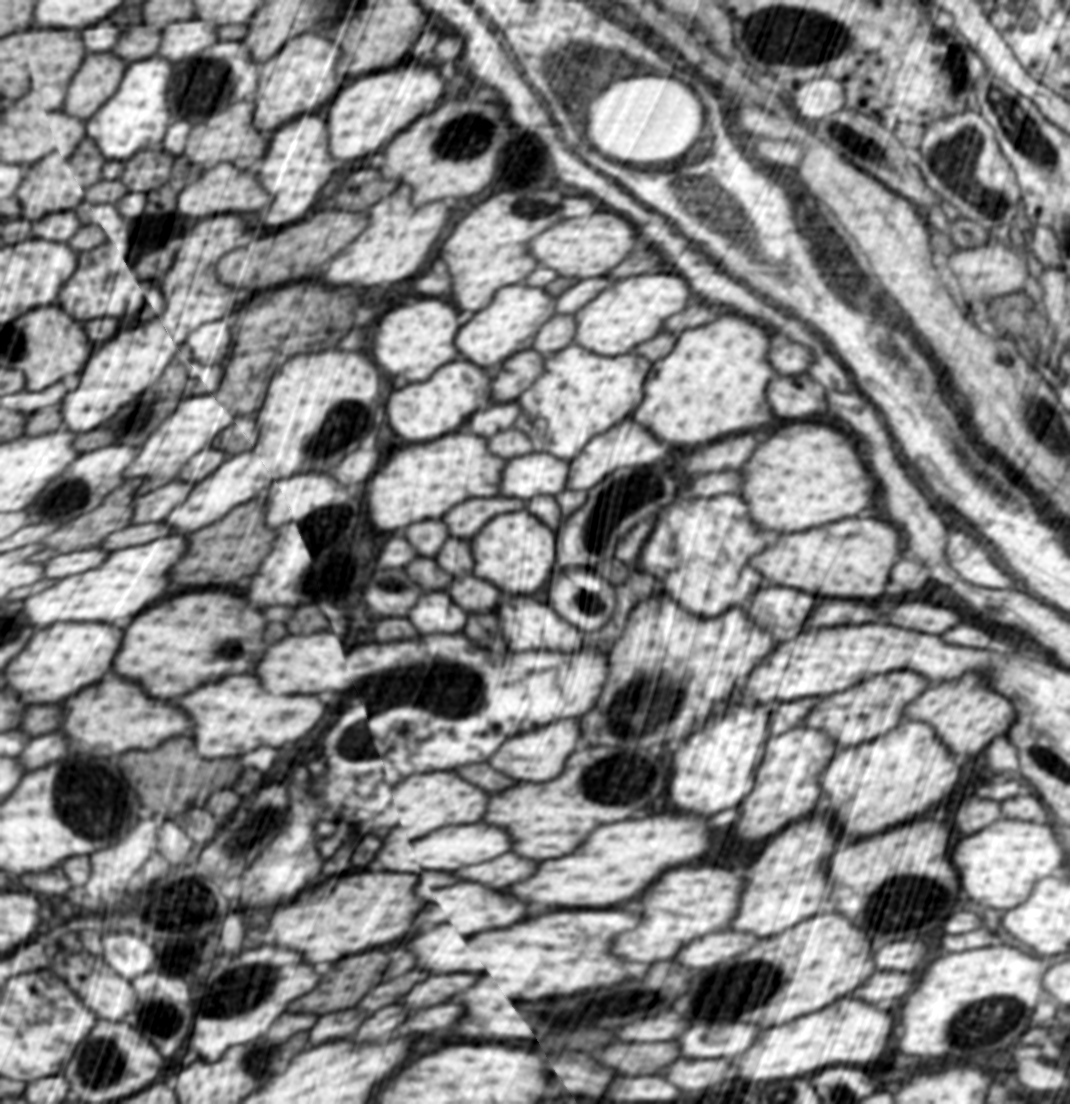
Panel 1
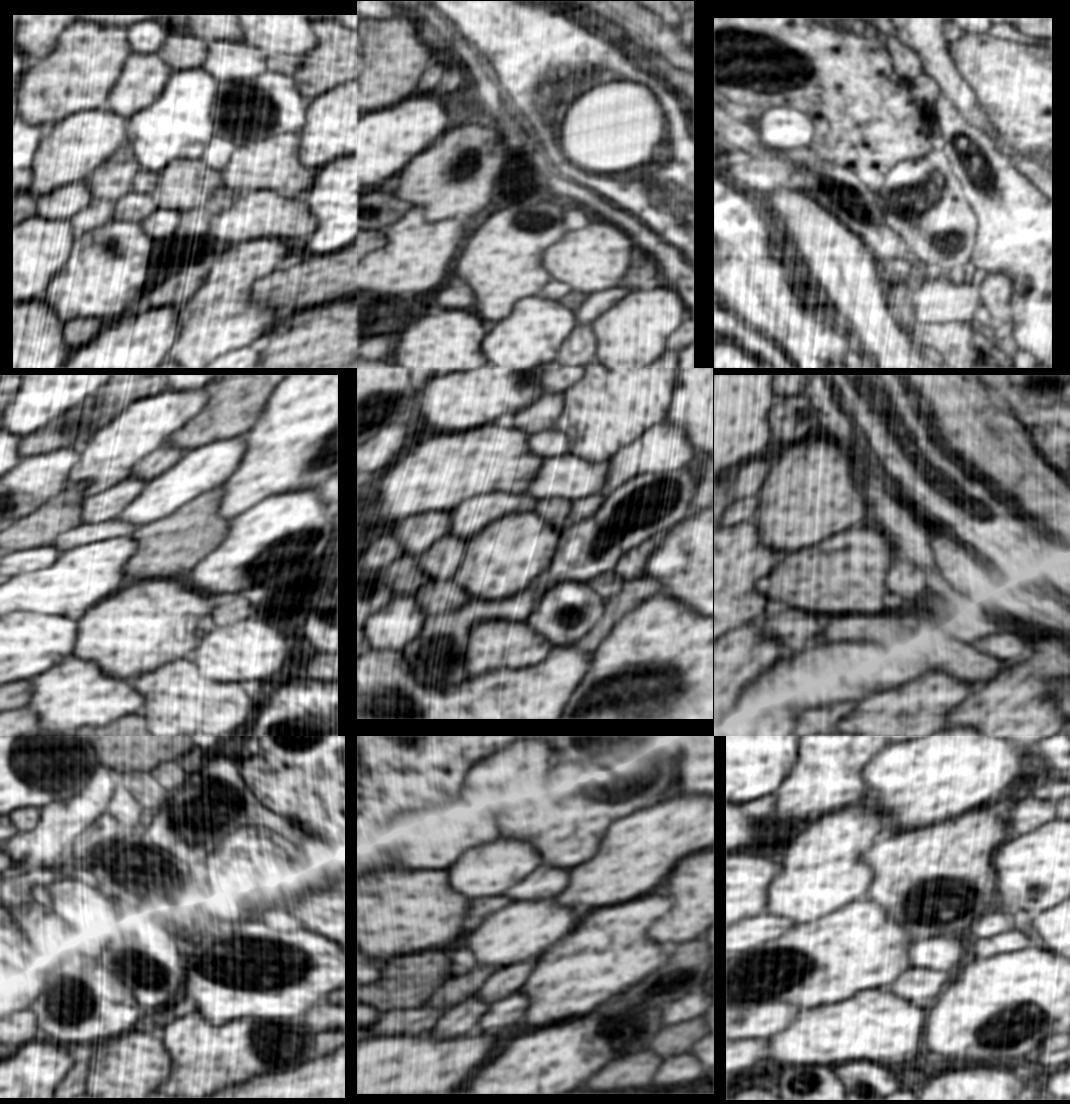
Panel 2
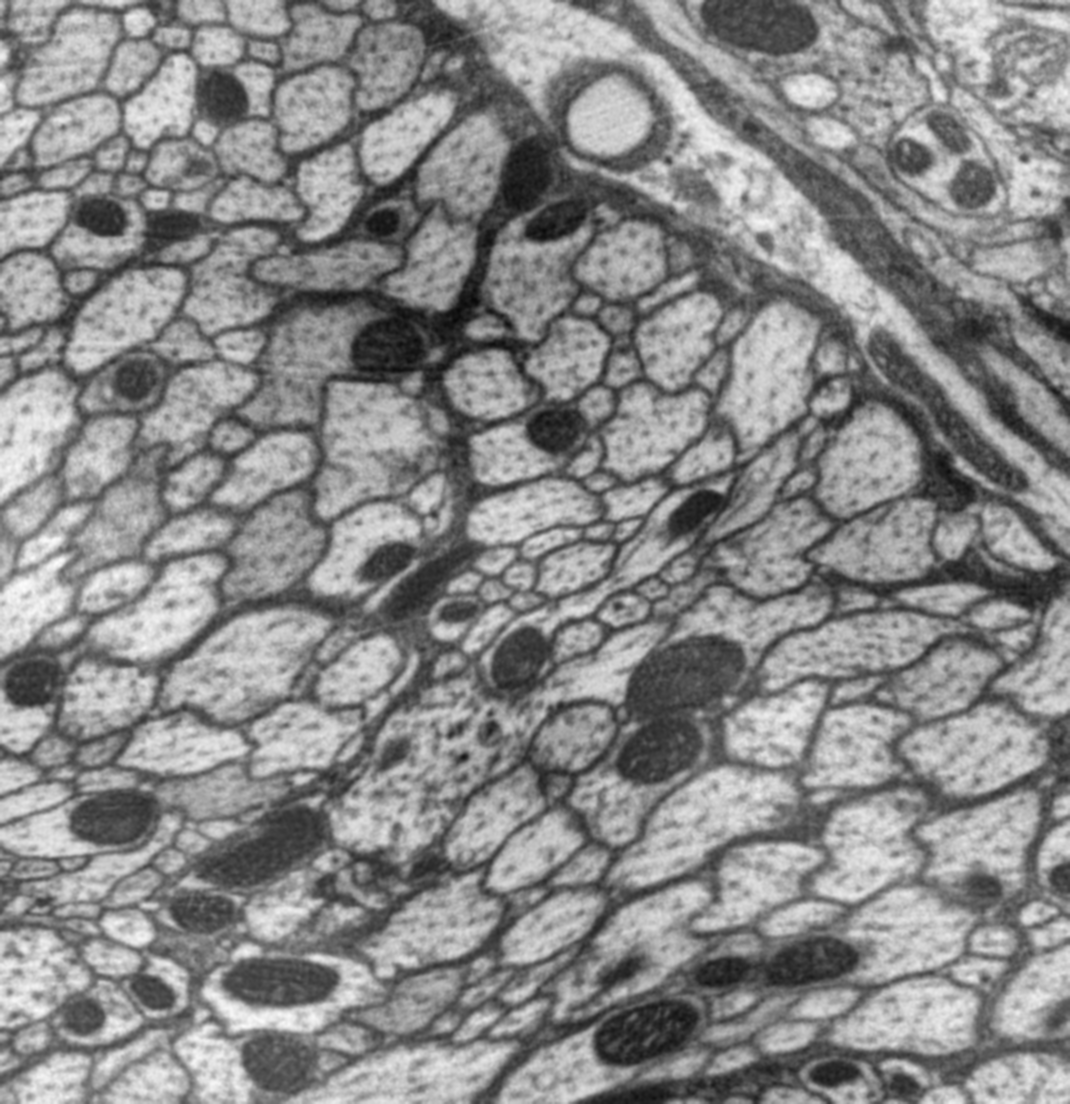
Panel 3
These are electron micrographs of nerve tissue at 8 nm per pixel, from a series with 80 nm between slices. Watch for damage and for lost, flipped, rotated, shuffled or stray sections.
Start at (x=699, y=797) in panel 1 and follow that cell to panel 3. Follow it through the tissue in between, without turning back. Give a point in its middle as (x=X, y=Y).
(x=769, y=733)

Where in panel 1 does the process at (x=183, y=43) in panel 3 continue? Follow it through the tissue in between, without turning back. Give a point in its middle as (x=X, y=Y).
(x=142, y=43)

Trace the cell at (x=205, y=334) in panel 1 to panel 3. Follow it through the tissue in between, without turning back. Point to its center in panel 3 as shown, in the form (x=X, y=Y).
(x=241, y=347)

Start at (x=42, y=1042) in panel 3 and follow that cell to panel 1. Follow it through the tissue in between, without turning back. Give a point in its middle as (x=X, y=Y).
(x=47, y=1092)

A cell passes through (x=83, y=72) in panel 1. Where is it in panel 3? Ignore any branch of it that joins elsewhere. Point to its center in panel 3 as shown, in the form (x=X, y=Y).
(x=137, y=60)

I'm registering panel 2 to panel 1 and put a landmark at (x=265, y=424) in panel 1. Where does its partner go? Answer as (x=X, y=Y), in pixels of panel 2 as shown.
(x=239, y=453)

